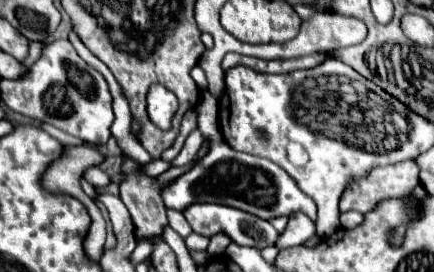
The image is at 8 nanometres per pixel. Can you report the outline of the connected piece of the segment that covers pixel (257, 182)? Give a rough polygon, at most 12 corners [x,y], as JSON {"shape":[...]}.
{"shape":[[201,93],[209,151],[161,187],[167,209],[231,205],[261,219],[315,203],[269,159],[225,143],[217,99]]}

